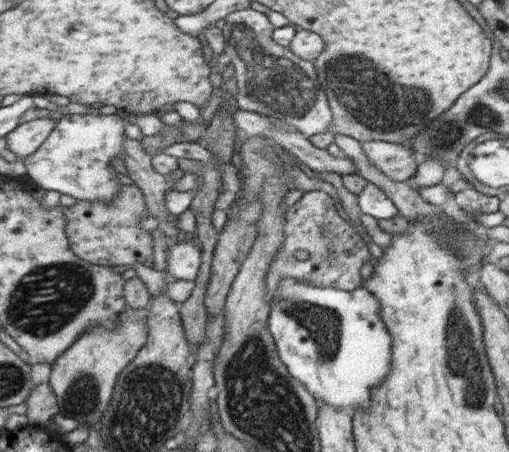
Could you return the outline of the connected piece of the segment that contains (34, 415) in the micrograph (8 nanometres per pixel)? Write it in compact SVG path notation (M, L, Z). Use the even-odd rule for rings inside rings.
M49 383L37 386L25 402L27 404L26 416L31 428L44 427L53 415L59 413L57 395L53 393Z

